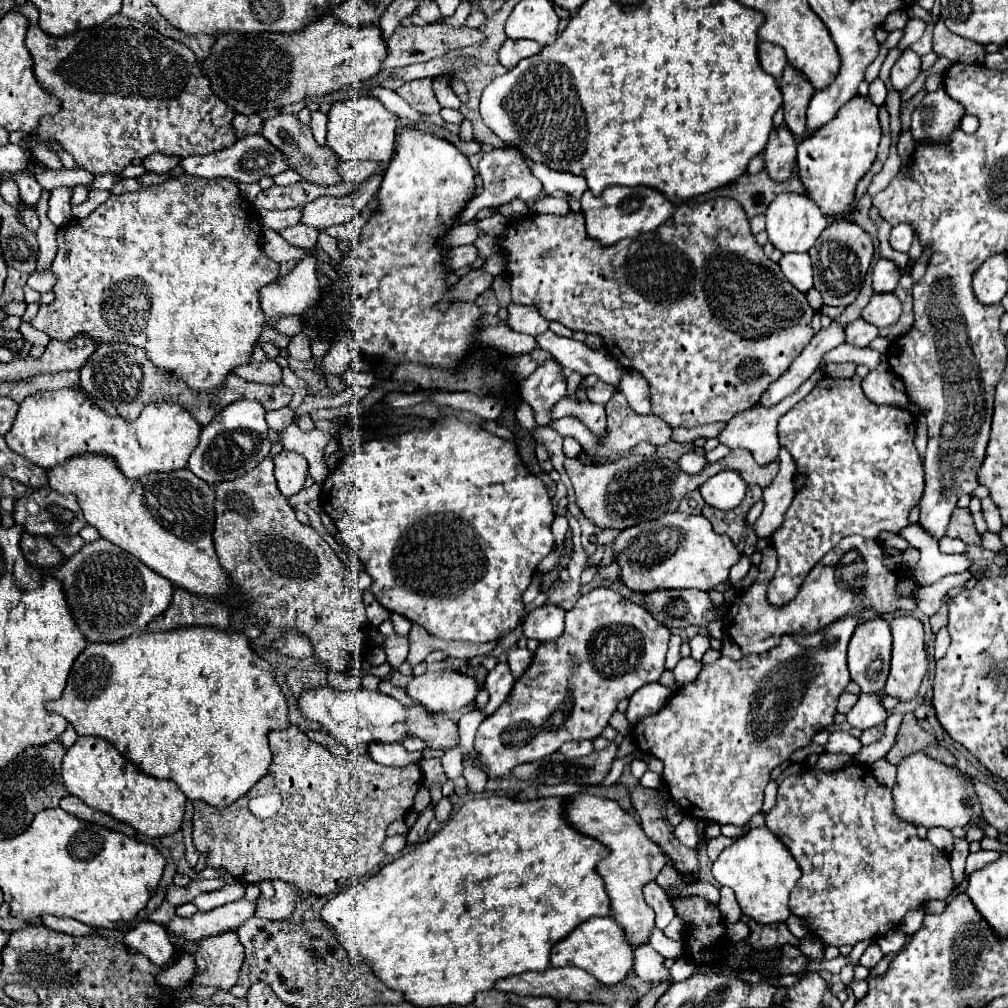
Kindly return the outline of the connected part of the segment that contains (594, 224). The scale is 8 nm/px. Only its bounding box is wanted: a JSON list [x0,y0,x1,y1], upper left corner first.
[581,186,677,246]

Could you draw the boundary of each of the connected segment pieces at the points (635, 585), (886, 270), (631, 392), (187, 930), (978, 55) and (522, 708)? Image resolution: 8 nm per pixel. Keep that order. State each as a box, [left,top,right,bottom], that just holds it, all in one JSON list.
[[615,512,739,592],[872,258,901,293],[619,370,651,414],[167,898,259,942],[933,20,985,64],[473,586,669,778]]

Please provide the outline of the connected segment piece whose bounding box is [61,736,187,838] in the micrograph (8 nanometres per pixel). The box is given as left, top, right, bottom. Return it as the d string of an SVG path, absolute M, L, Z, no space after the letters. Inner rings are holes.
M79 736L77 742L65 752L61 776L65 788L73 796L81 798L87 806L131 824L137 832L149 838L173 834L183 822L187 800L183 792L171 780L159 780L143 774L143 770L139 770L133 762L127 762L127 758L123 758L115 746L103 742L101 738Z

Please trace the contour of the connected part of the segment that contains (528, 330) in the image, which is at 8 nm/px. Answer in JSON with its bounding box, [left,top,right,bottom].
[507,304,549,336]

